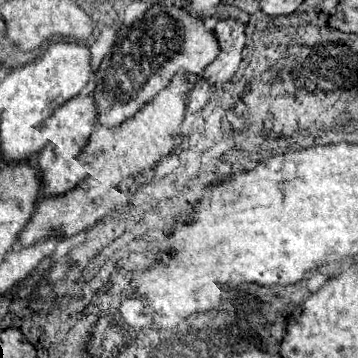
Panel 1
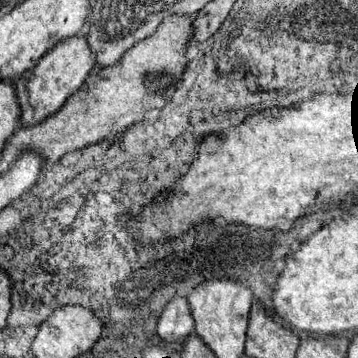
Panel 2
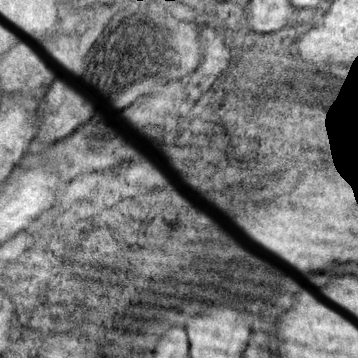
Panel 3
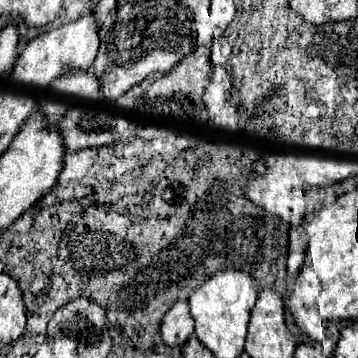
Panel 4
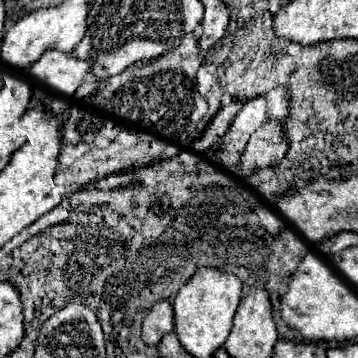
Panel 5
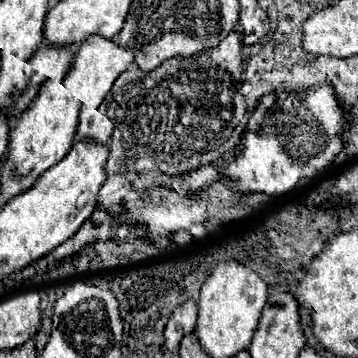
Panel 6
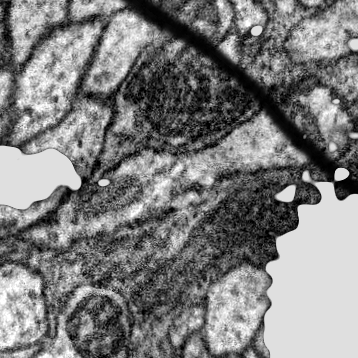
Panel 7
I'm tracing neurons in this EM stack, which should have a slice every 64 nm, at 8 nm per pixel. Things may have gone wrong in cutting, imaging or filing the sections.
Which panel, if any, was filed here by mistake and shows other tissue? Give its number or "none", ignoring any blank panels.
none

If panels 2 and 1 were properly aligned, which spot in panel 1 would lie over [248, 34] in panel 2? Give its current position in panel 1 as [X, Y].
[261, 84]

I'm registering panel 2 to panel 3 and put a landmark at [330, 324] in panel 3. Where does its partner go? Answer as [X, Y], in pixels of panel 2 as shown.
[334, 279]

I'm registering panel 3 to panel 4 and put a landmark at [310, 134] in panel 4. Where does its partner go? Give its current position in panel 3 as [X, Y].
[305, 177]

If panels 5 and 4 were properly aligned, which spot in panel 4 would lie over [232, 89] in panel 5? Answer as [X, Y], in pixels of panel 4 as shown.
[244, 78]

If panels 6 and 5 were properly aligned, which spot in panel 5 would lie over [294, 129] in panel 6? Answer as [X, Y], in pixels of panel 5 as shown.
[258, 126]

